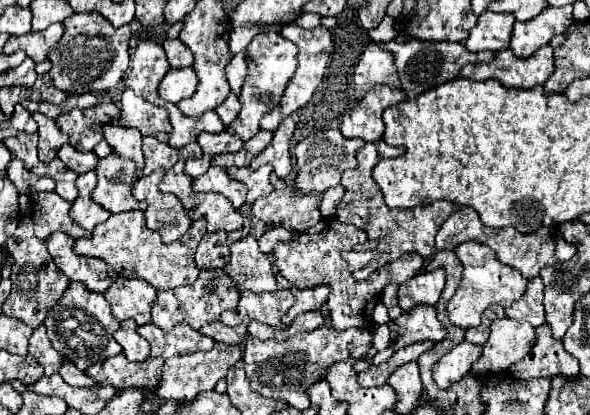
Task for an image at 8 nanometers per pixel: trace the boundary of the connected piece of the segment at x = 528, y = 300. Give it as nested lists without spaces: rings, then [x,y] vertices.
[[[535,277],[529,279],[523,299],[519,299],[509,309],[505,309],[505,313],[509,319],[529,321],[533,327],[539,327],[545,323],[545,311],[541,301],[543,301],[543,281],[541,277]]]

